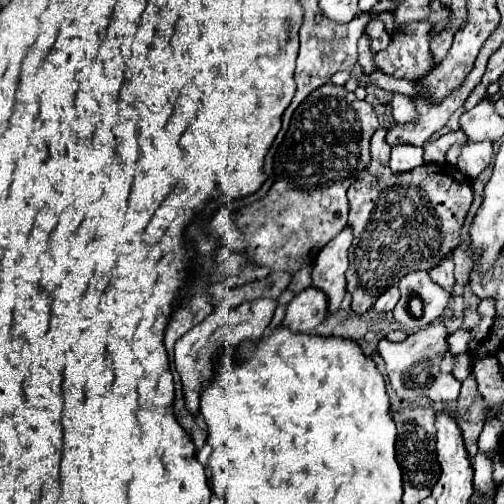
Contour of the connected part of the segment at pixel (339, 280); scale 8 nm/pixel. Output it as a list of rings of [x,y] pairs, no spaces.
[[[350,227],[338,233],[328,245],[322,247],[314,261],[312,285],[326,293],[328,313],[338,311],[346,295],[346,269],[348,269],[348,247],[352,243]]]

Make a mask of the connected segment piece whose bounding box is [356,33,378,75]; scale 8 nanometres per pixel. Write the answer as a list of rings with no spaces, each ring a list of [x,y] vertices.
[[[366,33],[358,41],[358,61],[356,63],[360,65],[360,69],[362,69],[364,75],[372,75],[374,71],[378,71],[378,67],[374,63],[374,53],[370,49],[370,39],[368,39]]]

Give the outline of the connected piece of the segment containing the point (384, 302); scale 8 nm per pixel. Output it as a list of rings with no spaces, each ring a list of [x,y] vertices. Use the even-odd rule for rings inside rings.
[[[390,287],[390,289],[388,289],[386,293],[382,293],[382,297],[376,301],[374,309],[376,309],[376,311],[394,311],[398,299],[400,299],[398,287]]]

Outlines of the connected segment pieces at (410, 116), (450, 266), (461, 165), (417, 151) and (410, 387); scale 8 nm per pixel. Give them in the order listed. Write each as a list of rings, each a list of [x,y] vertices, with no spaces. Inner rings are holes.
[[[398,93],[392,95],[392,113],[398,123],[418,121],[418,113],[416,113],[416,107],[412,105],[412,101],[404,95],[398,95]]]
[[[448,257],[446,261],[442,261],[442,265],[438,265],[438,267],[434,267],[432,271],[430,271],[430,279],[436,283],[436,285],[440,285],[442,289],[446,289],[448,293],[452,293],[452,287],[454,287],[454,263],[452,263],[452,259]]]
[[[480,141],[480,143],[466,143],[466,147],[462,149],[460,157],[458,157],[458,169],[470,177],[476,179],[492,161],[492,143],[490,141]]]
[[[398,145],[398,149],[392,149],[390,169],[392,169],[394,173],[406,173],[406,171],[412,171],[414,167],[420,167],[420,165],[424,165],[422,147]]]
[[[442,319],[434,321],[430,327],[410,335],[406,341],[402,343],[392,343],[388,339],[382,339],[378,343],[378,353],[386,363],[386,375],[390,379],[392,389],[396,391],[396,395],[404,401],[420,401],[424,397],[424,389],[432,383],[434,375],[440,373],[440,361],[444,357],[444,353],[448,351],[446,345],[446,327],[442,323]]]

